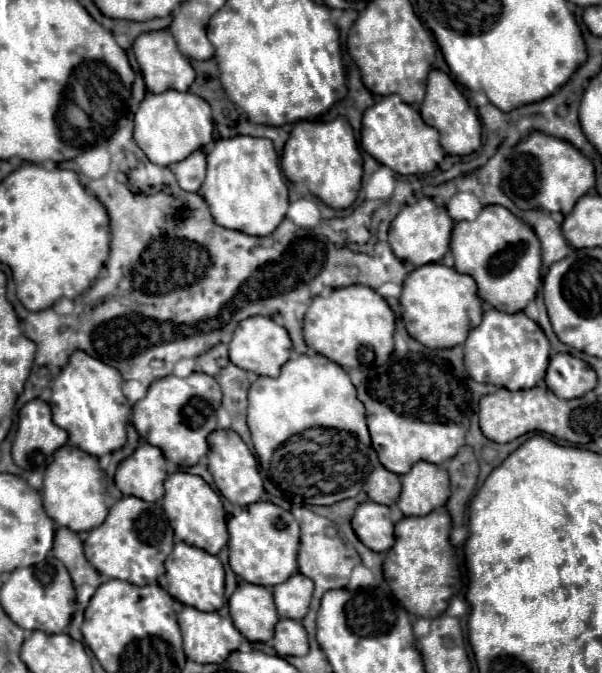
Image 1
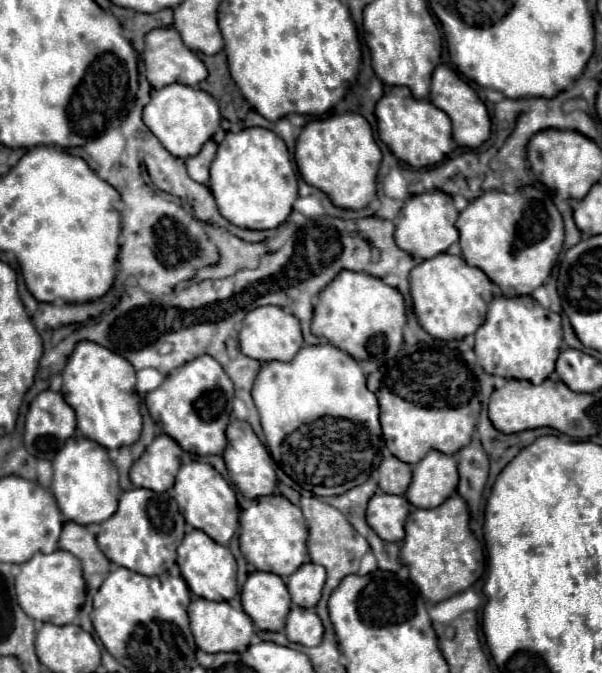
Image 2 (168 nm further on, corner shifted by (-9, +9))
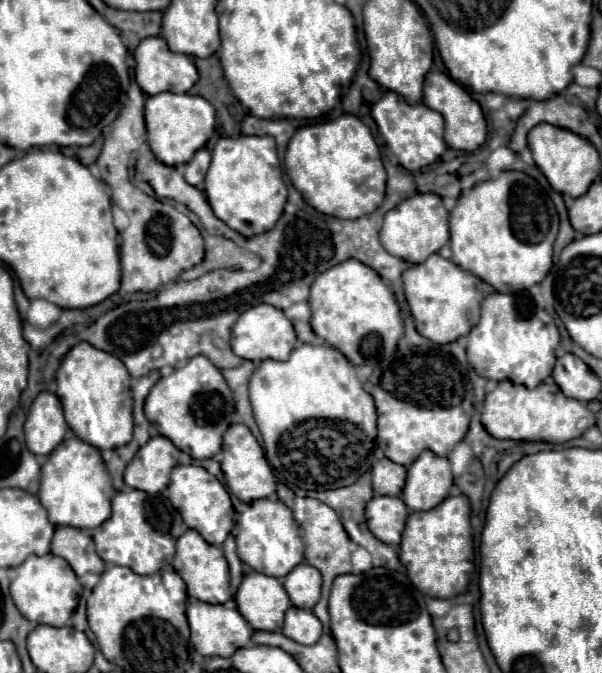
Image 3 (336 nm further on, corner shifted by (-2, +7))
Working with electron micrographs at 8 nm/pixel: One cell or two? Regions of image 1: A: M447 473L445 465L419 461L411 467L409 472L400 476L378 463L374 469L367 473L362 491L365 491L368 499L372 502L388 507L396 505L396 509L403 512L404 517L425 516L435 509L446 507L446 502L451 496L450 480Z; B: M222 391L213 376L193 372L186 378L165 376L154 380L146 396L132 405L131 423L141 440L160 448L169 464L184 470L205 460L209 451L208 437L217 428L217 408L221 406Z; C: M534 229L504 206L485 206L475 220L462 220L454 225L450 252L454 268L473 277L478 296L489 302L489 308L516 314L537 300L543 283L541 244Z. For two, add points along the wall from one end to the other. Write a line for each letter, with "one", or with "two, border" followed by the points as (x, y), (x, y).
A: two, border (401, 476), (399, 478), (401, 488), (396, 504)
B: one
C: one

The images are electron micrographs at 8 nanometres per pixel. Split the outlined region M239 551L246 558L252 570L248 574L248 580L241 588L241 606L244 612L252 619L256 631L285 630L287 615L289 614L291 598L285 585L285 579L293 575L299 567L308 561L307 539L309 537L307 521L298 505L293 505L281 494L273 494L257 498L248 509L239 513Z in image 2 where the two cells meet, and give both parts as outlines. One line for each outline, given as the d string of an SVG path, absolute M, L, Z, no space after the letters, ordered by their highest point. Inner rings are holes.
M281 494L257 498L248 509L239 513L239 551L252 569L275 573L287 579L308 561L307 521L298 505L293 505Z
M252 569L248 574L248 580L241 588L241 606L244 612L252 619L256 631L285 630L287 615L289 614L291 598L285 585L285 579L275 573Z

